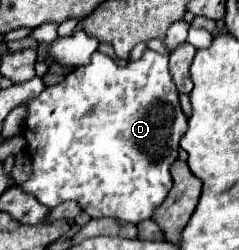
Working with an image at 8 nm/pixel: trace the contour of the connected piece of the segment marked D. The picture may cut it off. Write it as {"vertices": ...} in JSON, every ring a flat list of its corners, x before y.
{"vertices":[[147,49,143,53,143,57,139,61,129,61,125,67,119,67,111,57,95,51,89,65,83,65,83,67,77,67,73,69,61,83,53,85,53,87,45,87,43,93,31,101,27,101,27,119,25,119,25,139,27,139,27,149,31,149,31,175,25,183,21,183,19,187,27,193,27,195,33,195,39,203,47,205,49,209,65,203,65,201,77,201,85,213,89,213,91,217,111,217,111,219,117,219,117,221,127,221,127,223,139,223,139,221,145,221,145,219,151,219,155,209,165,201,169,189,171,189,171,165,175,163,177,159,177,151,179,151,179,141,181,137,185,135,187,131,187,117,183,115,181,111,181,105,179,105,179,93,175,89,175,83,169,75,169,57,167,55,161,55,157,51,151,51]]}

